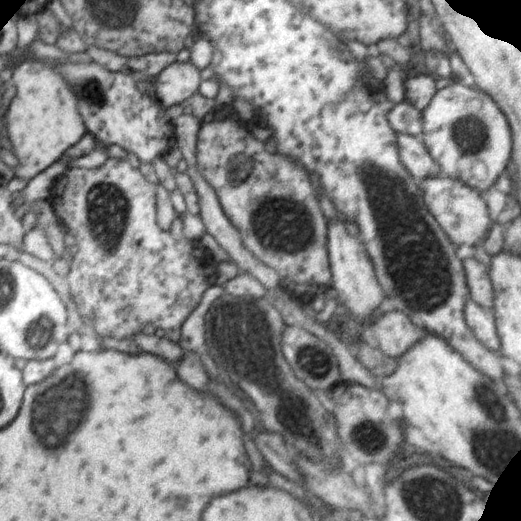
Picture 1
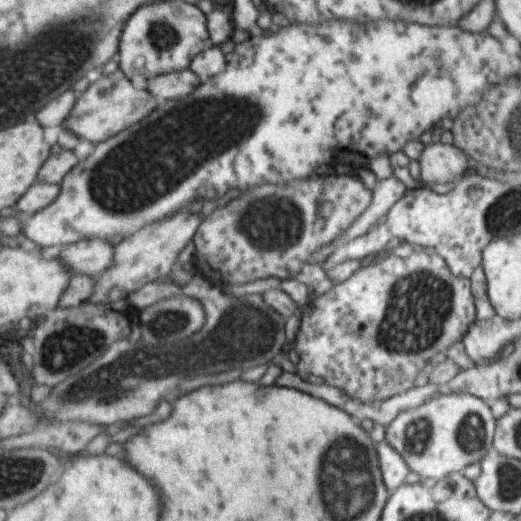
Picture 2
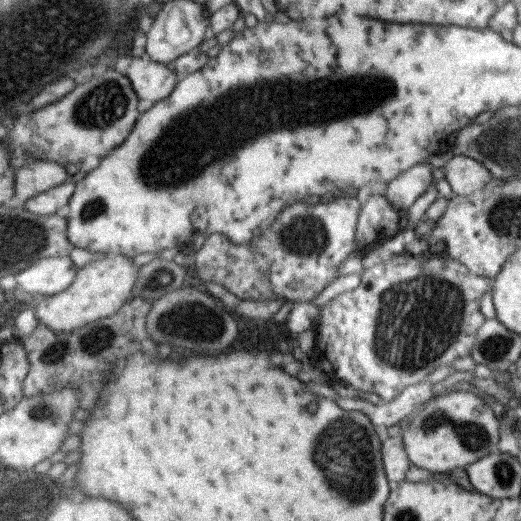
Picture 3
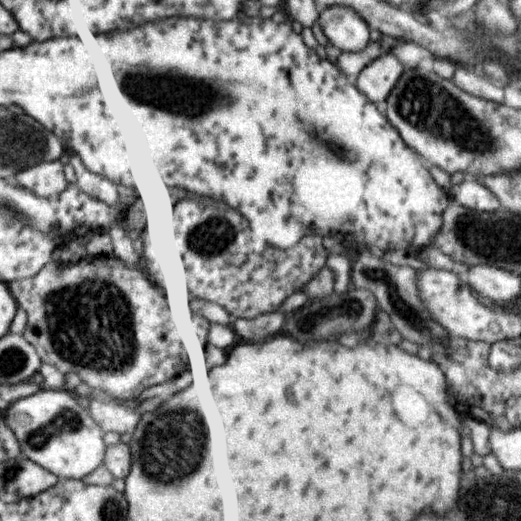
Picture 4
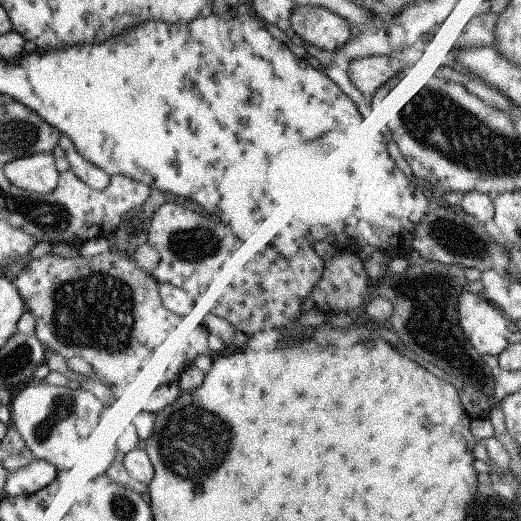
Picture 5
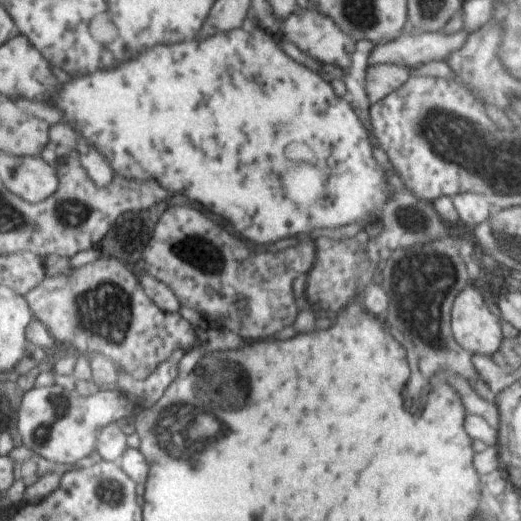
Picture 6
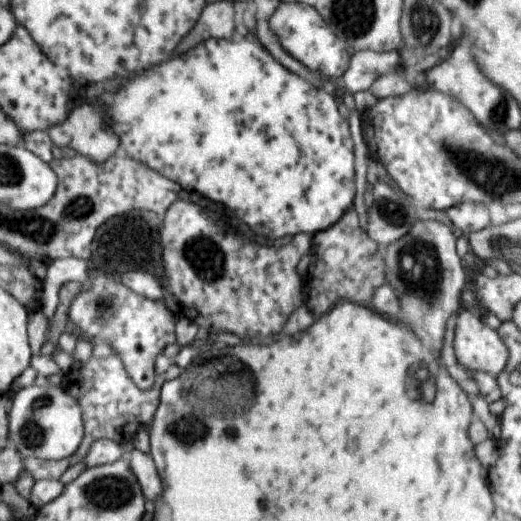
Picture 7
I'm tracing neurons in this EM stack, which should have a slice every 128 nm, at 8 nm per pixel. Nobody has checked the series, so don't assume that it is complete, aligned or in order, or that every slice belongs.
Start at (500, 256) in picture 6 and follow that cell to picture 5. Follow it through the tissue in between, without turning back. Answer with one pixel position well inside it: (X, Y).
(520, 218)

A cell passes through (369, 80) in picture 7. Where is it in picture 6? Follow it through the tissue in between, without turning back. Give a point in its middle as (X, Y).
(411, 52)

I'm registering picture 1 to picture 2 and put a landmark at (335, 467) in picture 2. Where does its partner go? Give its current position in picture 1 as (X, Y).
(85, 392)

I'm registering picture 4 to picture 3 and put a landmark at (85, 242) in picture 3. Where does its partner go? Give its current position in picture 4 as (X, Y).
(442, 240)

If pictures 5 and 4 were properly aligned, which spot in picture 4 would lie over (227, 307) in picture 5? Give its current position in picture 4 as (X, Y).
(230, 301)

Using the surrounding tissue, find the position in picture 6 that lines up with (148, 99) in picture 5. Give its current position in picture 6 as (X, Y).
(158, 106)

